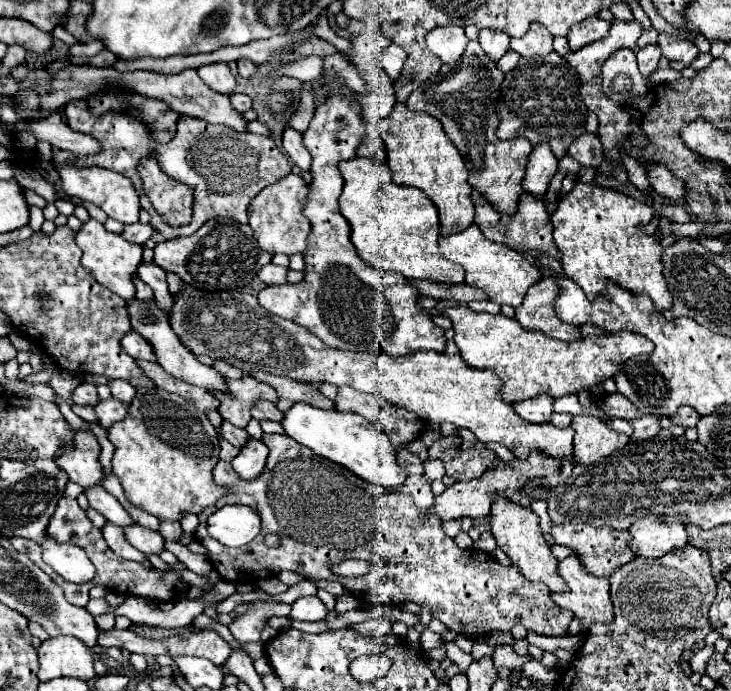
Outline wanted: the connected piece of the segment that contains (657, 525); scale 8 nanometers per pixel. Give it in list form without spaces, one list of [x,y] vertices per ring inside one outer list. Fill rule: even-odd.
[[[644,516],[630,528],[632,550],[636,556],[660,558],[674,548],[688,544],[682,522],[662,522],[658,516]]]

